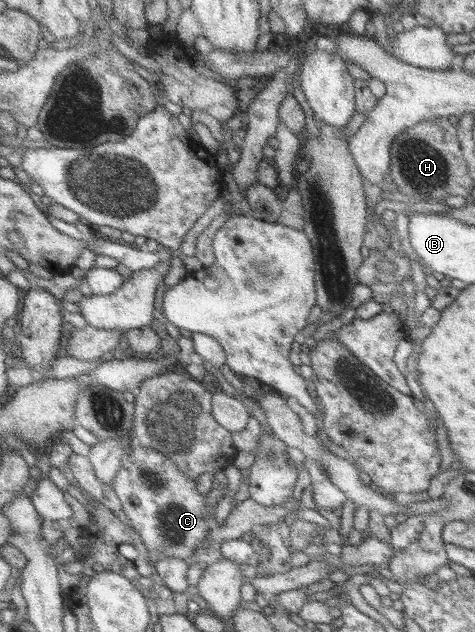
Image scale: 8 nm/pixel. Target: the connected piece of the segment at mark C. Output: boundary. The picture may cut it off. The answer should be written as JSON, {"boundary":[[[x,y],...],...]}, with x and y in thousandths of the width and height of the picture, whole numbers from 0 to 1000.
{"boundary":[[[282,706],[259,726],[257,741],[234,764],[255,791],[255,807],[295,847],[320,892],[328,892],[337,881],[392,884],[404,878],[404,872],[438,847],[448,831],[440,813],[451,815],[459,801],[459,794],[446,799],[438,785],[417,777],[417,758],[394,756],[364,733],[320,709]]]}

